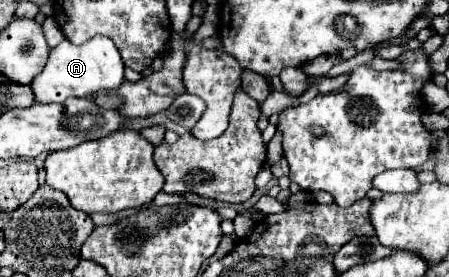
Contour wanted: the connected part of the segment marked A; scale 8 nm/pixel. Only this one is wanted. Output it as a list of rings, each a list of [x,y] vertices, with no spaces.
[[[97,36],[81,46],[63,40],[49,52],[49,60],[41,74],[37,74],[31,82],[31,90],[35,94],[35,102],[63,102],[69,96],[89,96],[99,90],[117,90],[123,82],[123,60],[117,52],[117,46],[105,38]]]

